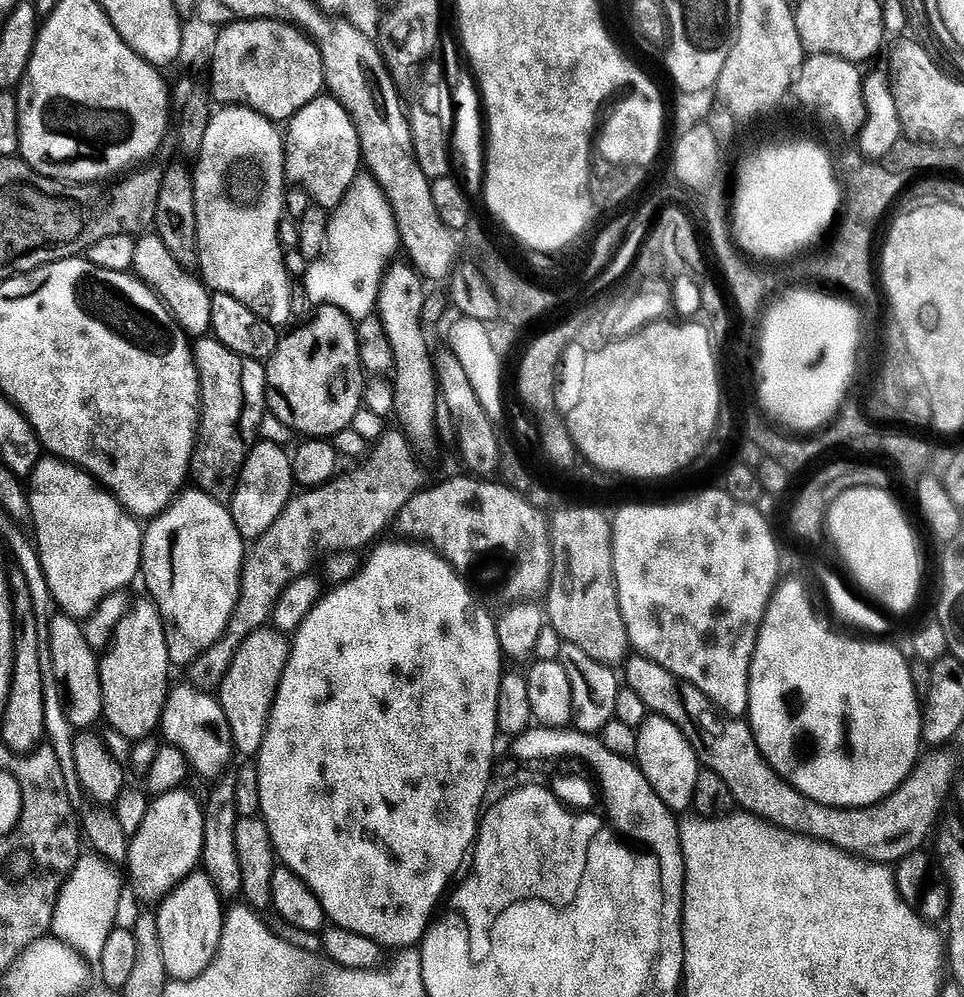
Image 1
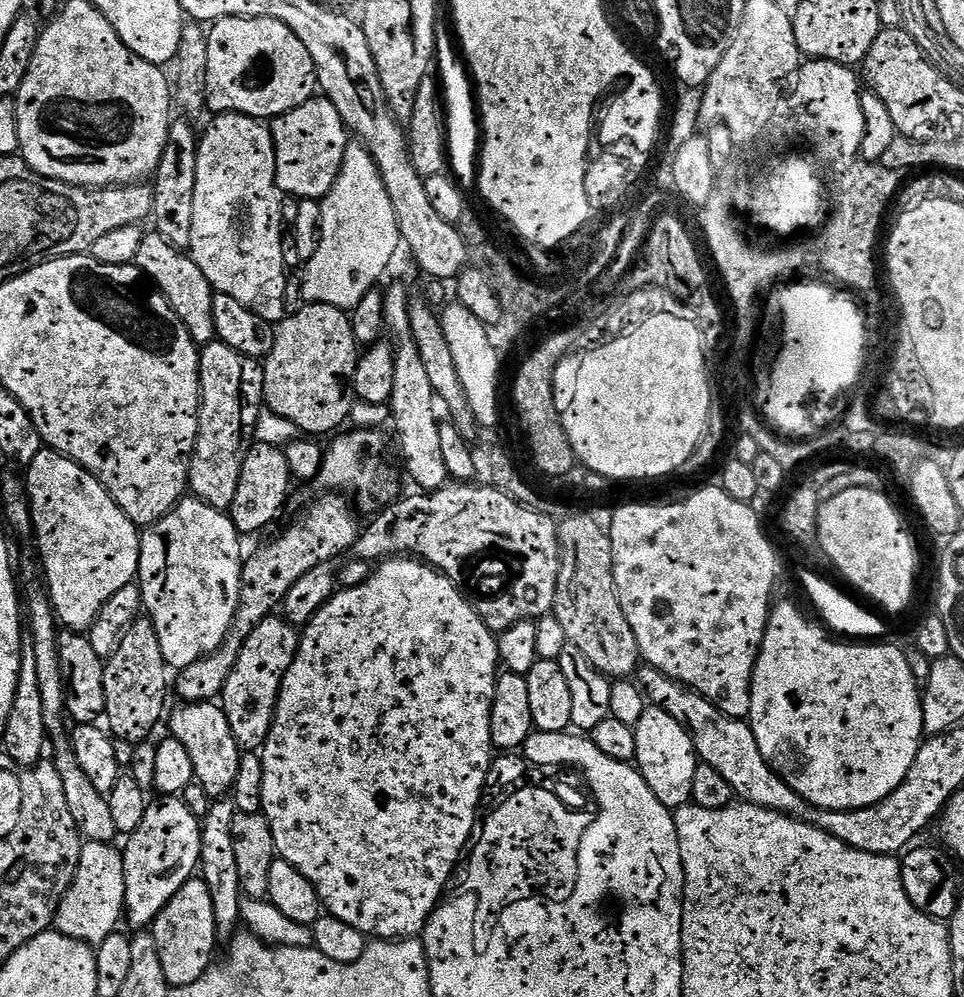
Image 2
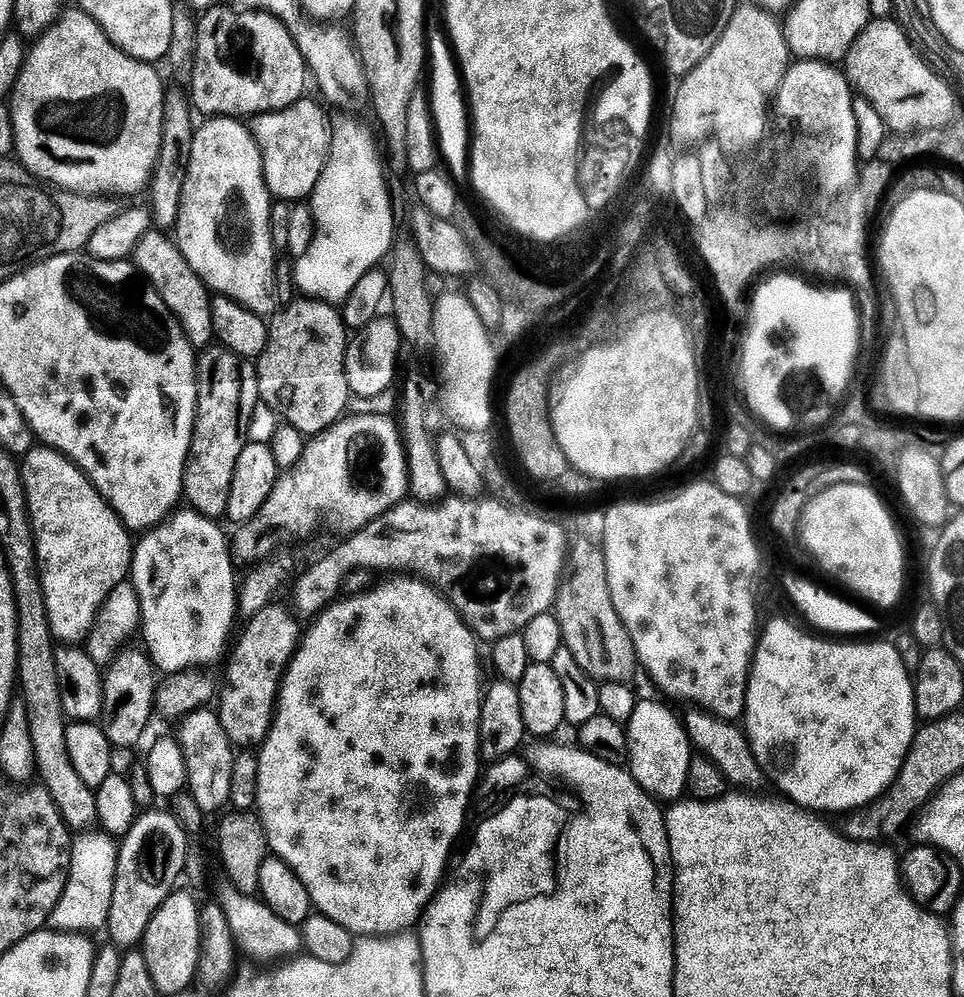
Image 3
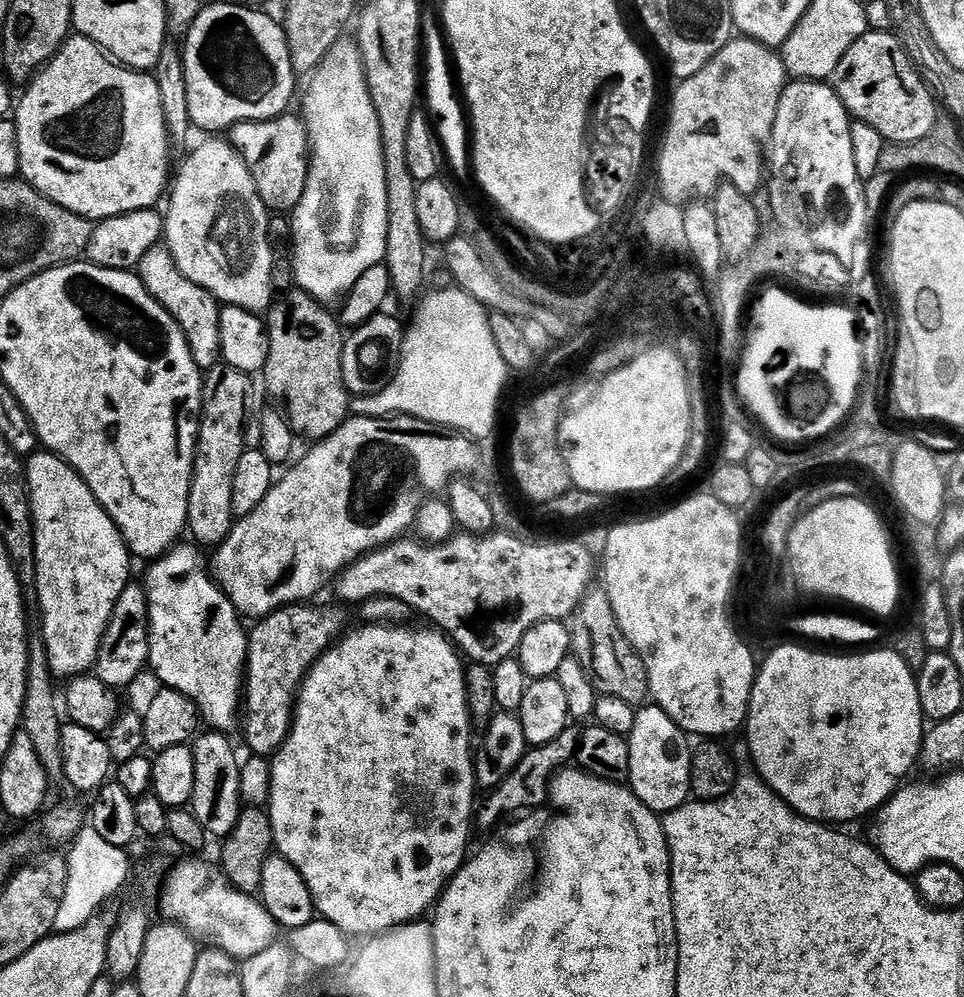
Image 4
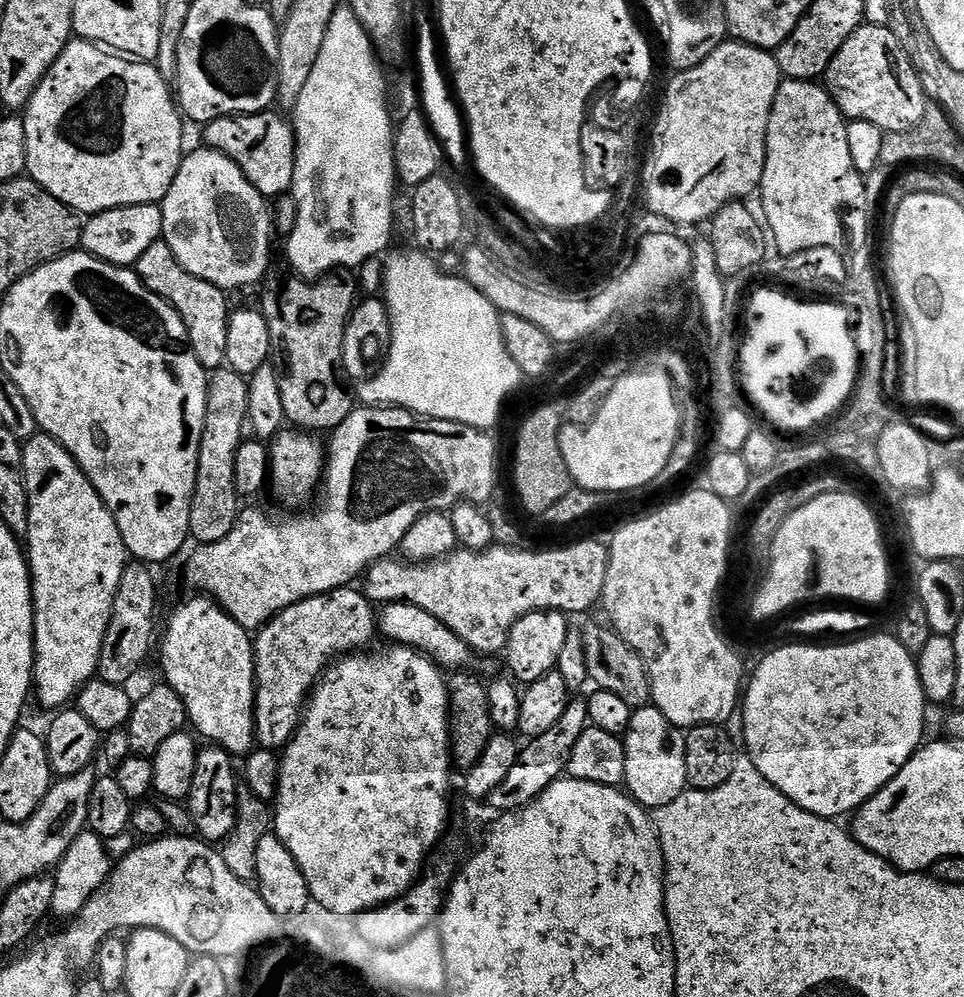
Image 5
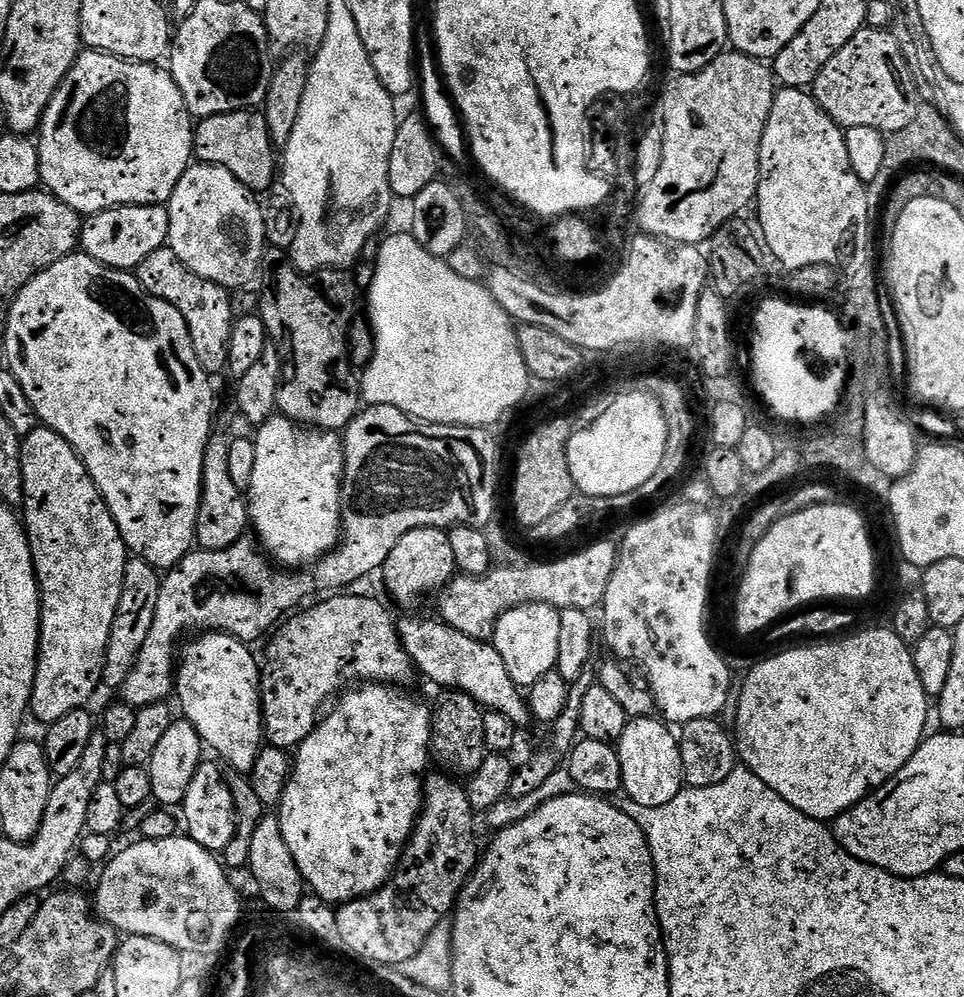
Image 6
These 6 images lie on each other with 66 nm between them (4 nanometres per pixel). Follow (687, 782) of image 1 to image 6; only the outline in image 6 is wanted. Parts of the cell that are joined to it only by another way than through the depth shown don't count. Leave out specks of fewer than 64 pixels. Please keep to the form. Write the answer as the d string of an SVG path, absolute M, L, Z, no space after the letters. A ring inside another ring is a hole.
M629 719L618 741L618 751L622 792L631 803L643 808L666 806L685 787L679 741L663 719Z

